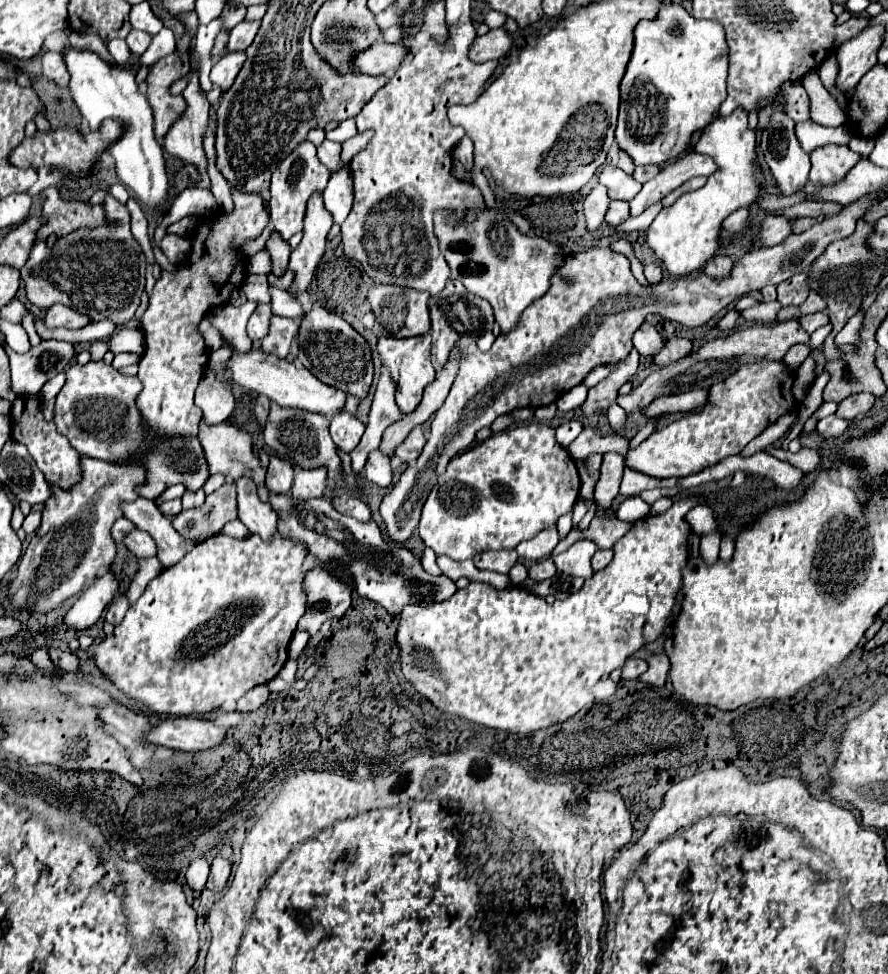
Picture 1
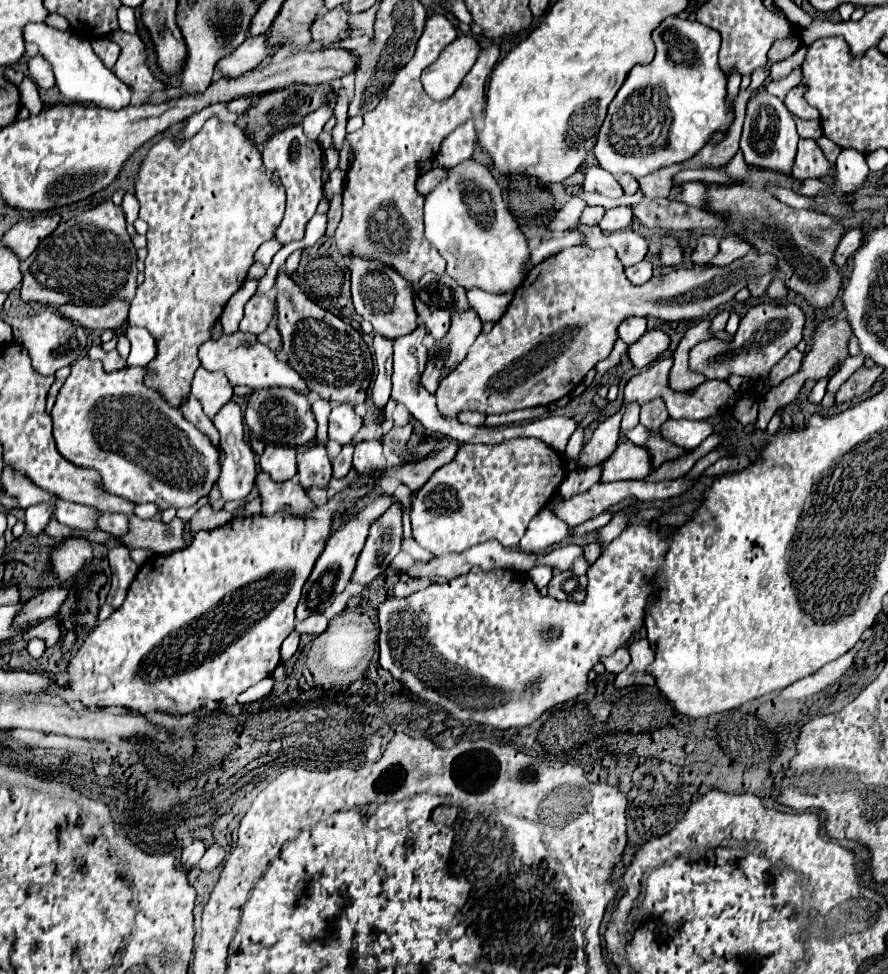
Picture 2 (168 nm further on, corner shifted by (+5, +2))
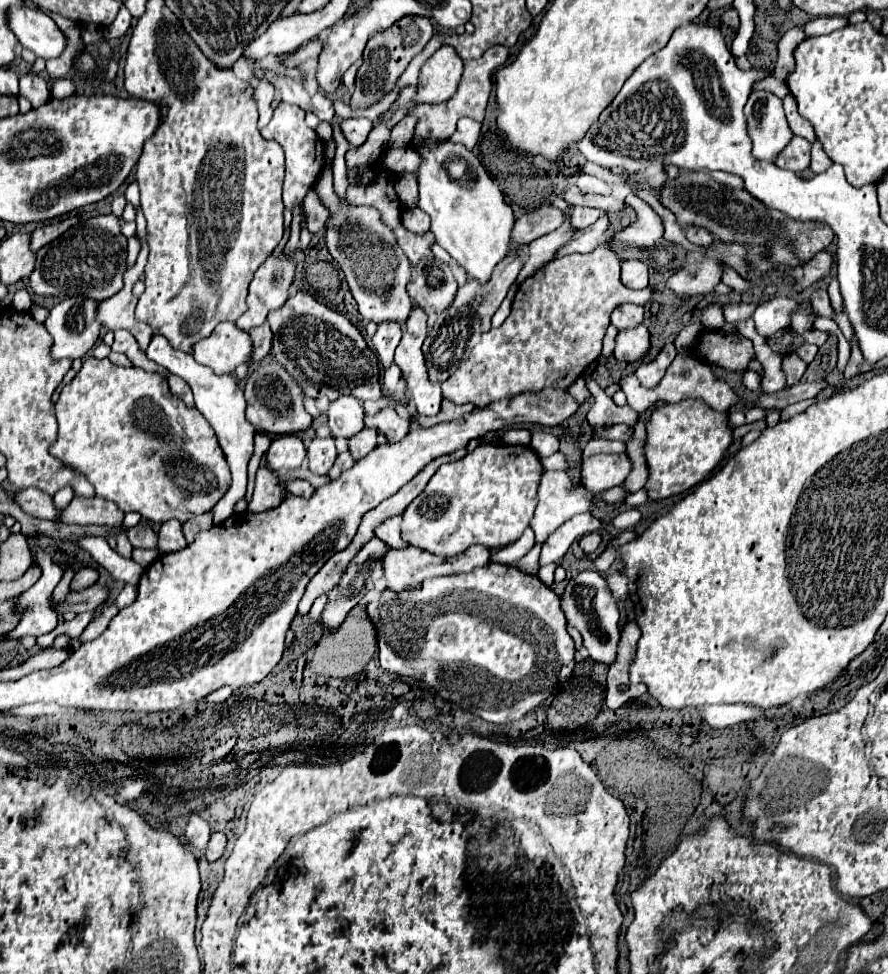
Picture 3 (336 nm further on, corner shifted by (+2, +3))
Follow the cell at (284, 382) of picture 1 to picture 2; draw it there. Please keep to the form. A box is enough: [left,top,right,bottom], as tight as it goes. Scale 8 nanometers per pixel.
[200,332,310,394]

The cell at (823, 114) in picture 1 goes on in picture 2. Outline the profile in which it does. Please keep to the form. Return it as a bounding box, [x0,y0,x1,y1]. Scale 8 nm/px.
[786,82,820,120]

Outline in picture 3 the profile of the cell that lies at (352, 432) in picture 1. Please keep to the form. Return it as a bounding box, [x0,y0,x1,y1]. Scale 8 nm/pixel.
[329,395,363,437]

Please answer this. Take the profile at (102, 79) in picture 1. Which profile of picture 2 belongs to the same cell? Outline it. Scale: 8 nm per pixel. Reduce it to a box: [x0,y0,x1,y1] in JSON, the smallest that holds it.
[24,24,132,110]

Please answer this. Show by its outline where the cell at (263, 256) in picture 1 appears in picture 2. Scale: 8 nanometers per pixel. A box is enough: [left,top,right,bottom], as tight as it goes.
[256,240,282,268]

